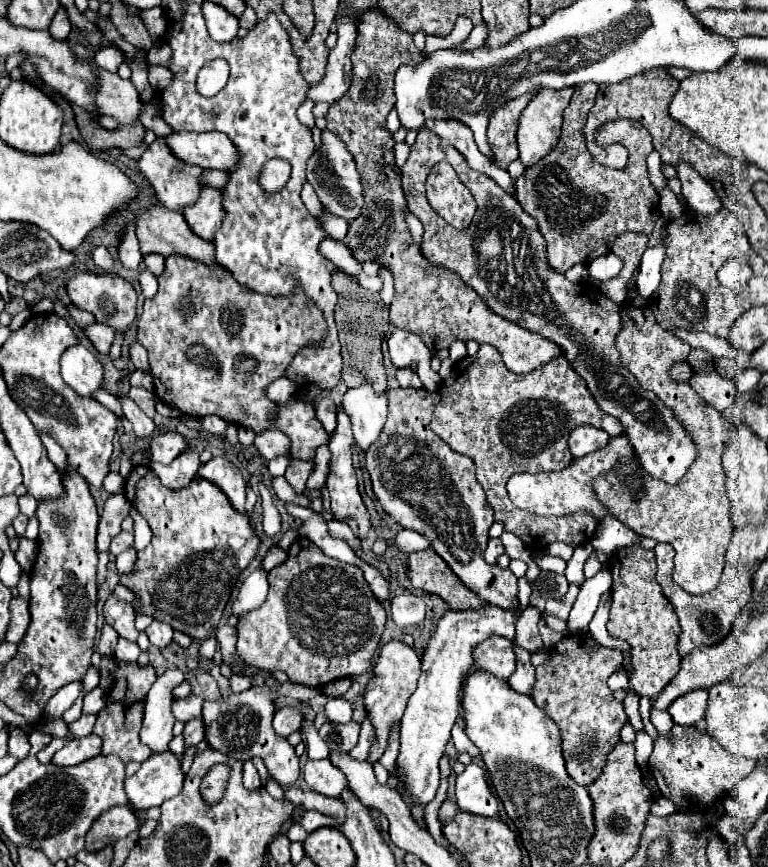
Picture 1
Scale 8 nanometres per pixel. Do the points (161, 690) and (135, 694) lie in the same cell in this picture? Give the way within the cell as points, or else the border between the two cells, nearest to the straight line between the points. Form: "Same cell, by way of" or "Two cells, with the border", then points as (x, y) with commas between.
Two cells, with the border (152, 753), (152, 750), (141, 742), (140, 731), (145, 715), (147, 694), (158, 677)

